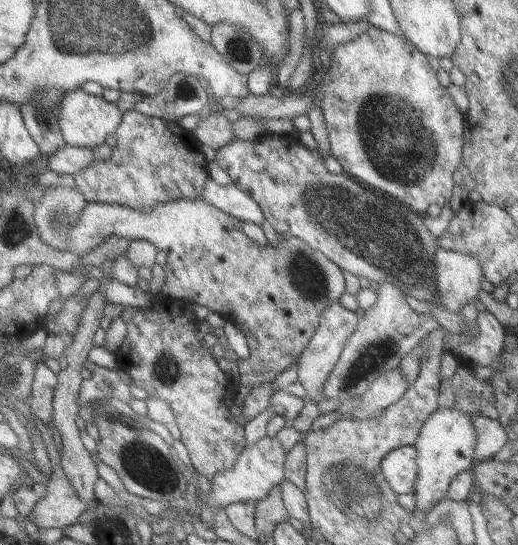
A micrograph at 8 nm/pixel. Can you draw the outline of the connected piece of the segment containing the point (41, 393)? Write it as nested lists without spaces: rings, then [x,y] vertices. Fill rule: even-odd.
[[[43,361],[36,364],[33,380],[31,380],[31,392],[27,398],[30,413],[33,413],[40,422],[46,424],[51,420],[53,386],[57,384],[56,373]]]

